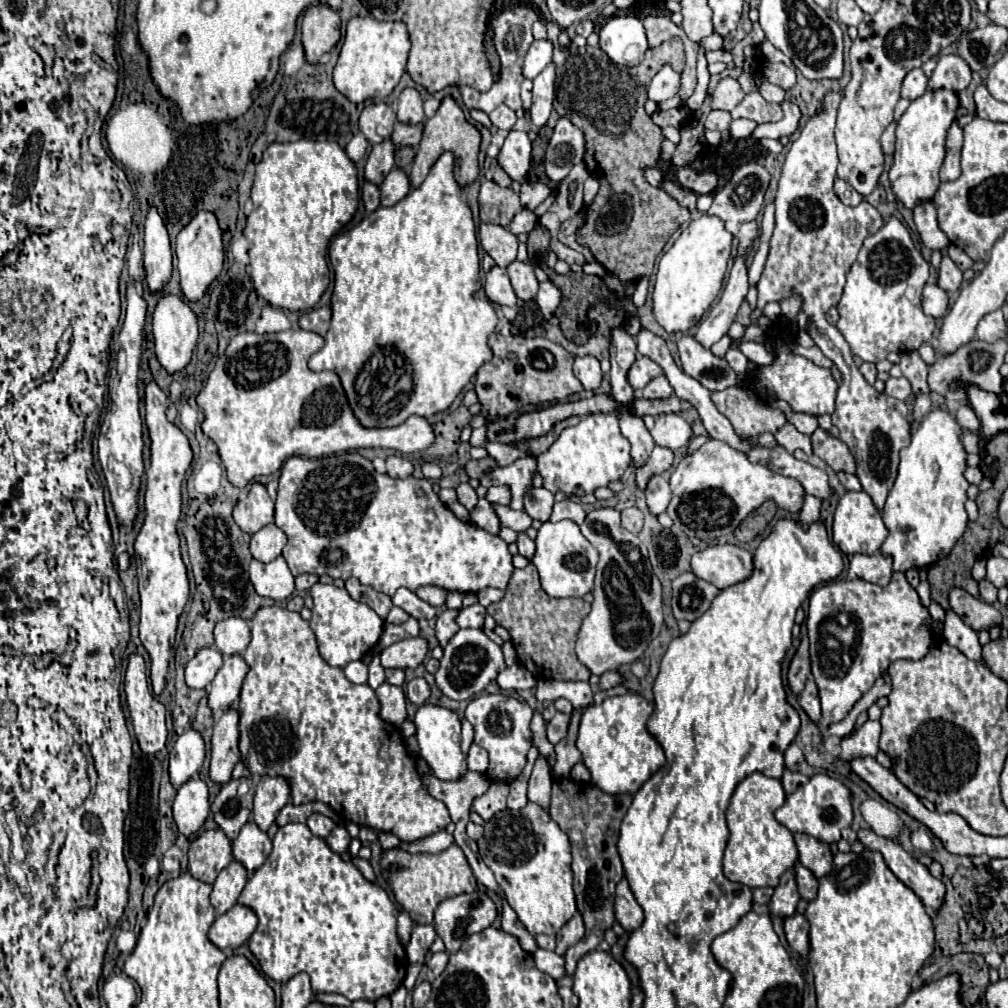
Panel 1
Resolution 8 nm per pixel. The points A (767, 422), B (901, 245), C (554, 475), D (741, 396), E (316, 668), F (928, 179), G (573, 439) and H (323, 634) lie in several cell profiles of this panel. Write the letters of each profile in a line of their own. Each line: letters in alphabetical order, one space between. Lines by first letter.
A D
B
C G
E
F
H

